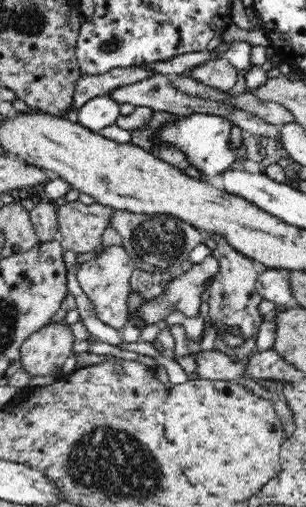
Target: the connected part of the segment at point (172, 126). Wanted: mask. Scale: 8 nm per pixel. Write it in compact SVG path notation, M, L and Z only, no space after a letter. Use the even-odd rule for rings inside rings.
M191 114L185 117L173 115L172 120L164 122L149 137L150 152L156 154L163 147L173 147L184 154L188 164L201 171L202 180L208 180L231 168L231 165L239 160L238 148L232 147L231 143L231 125L231 121L216 115Z

